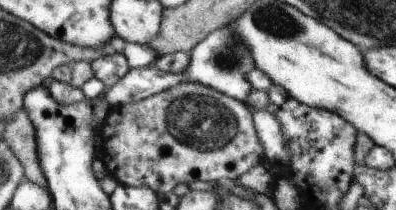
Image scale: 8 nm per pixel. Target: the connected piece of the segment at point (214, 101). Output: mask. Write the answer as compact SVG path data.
M180 82L150 98L112 107L102 129L102 141L102 159L108 175L126 186L148 186L163 194L173 192L178 184L187 185L199 180L216 182L231 179L236 182L240 176L265 161L264 145L260 142L251 107L198 82Z

